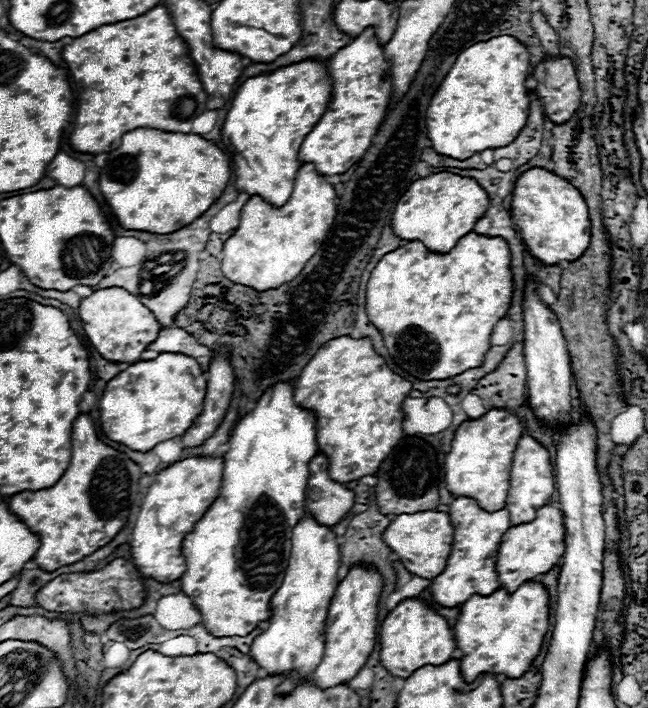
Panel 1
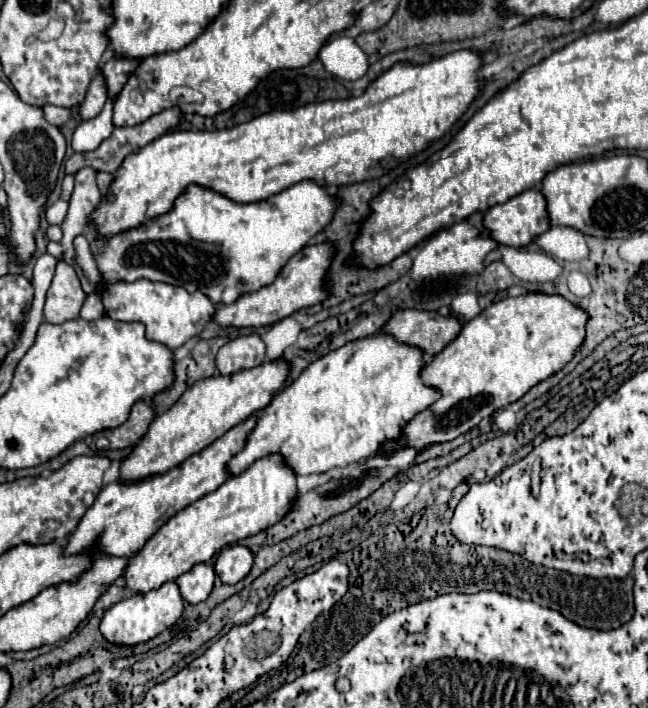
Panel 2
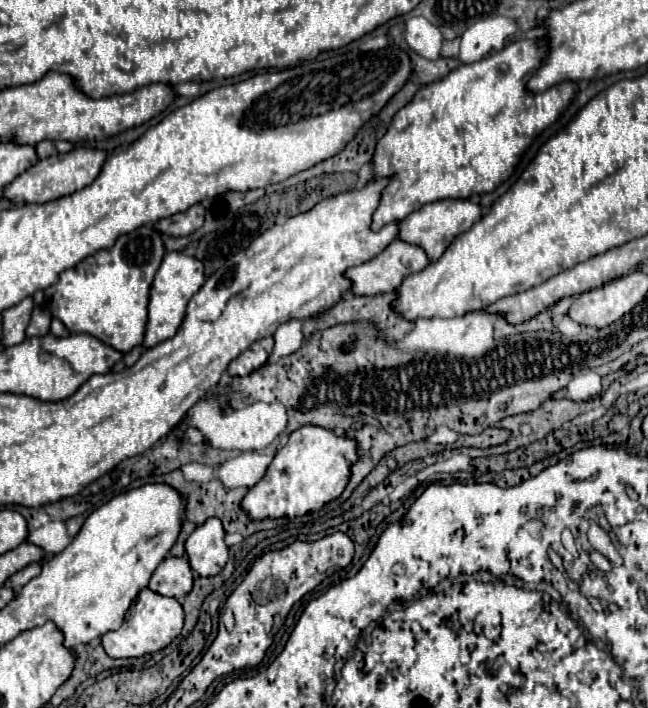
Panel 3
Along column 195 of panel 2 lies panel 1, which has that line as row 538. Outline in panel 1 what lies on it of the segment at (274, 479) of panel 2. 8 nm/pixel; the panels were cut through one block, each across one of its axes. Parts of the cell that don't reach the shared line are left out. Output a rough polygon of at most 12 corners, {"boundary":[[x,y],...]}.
{"boundary":[[542,506],[508,528],[496,562],[514,592],[560,562],[564,512]]}

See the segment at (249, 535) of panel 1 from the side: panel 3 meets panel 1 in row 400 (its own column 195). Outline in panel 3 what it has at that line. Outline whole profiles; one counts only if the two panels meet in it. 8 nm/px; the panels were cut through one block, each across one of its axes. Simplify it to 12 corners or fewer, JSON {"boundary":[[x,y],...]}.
{"boundary":[[164,254],[150,290],[146,348],[172,338],[204,264]]}

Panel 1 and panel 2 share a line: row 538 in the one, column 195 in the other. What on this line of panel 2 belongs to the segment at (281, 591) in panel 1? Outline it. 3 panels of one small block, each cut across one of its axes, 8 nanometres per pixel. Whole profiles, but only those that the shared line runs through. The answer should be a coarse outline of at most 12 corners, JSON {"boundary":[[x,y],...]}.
{"boundary":[[152,280],[102,292],[112,320],[154,326],[176,350],[216,306],[202,292]]}

